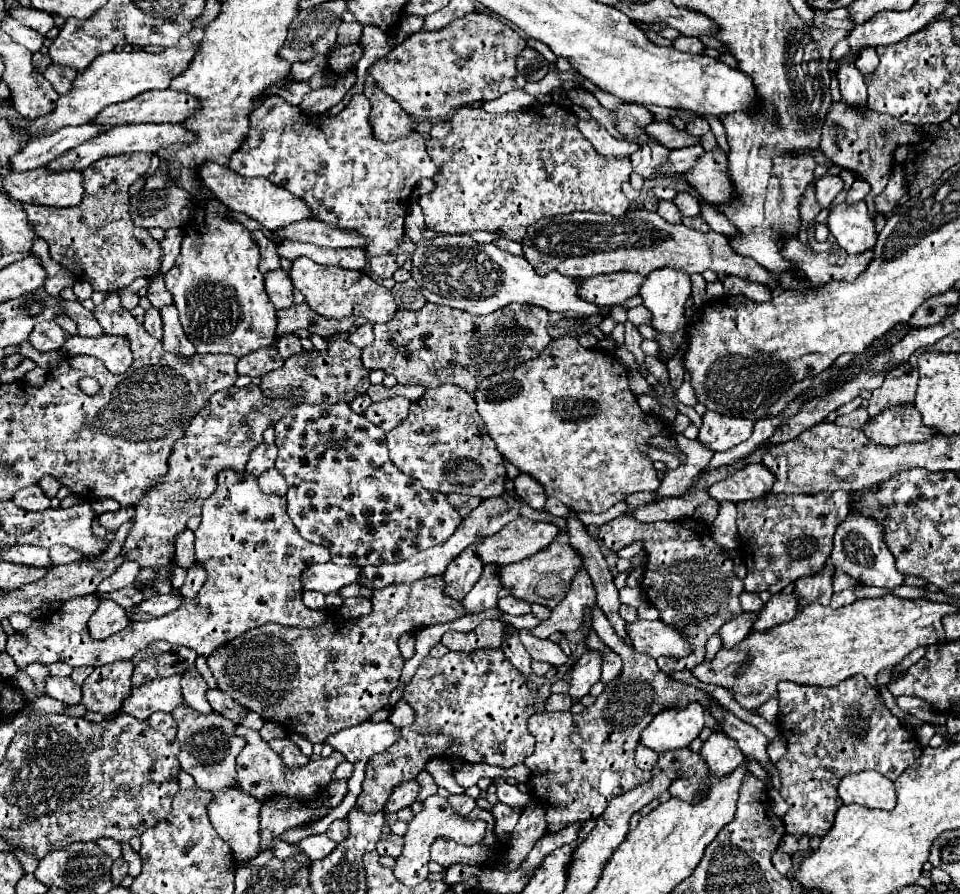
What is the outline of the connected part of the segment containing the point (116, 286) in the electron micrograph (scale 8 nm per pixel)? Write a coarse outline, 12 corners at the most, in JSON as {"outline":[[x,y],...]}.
{"outline":[[151,153],[85,169],[83,203],[23,203],[53,261],[93,291],[151,277],[161,243],[129,215]]}

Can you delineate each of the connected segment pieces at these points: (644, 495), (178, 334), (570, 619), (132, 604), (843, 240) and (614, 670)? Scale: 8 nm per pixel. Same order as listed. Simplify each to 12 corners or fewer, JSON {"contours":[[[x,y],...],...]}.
{"contours":[[[639,492],[627,499],[629,507],[652,503],[663,498],[655,492]],[[175,305],[159,309],[163,347],[175,355],[193,355]],[[581,569],[551,619],[531,633],[579,631],[585,611],[595,605],[593,581]],[[135,587],[99,595],[119,603],[125,611],[139,607],[143,593]],[[841,203],[827,219],[849,253],[875,247],[877,229],[867,203]],[[609,647],[601,681],[607,685],[619,677],[623,663]]]}

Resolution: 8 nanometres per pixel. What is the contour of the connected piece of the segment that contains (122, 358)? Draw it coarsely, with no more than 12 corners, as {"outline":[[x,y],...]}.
{"outline":[[69,337],[67,355],[93,355],[111,373],[133,363],[127,337]]}

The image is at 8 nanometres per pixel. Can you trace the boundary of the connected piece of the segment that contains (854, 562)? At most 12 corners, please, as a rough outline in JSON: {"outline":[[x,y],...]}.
{"outline":[[851,507],[831,561],[863,585],[897,587],[903,575],[875,517]]}

